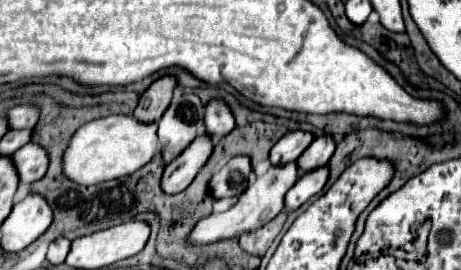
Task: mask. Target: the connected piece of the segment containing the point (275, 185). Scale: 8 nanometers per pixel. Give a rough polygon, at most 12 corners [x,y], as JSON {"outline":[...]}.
{"outline":[[297,162],[271,166],[239,202],[197,222],[191,244],[239,238],[283,210]]}

